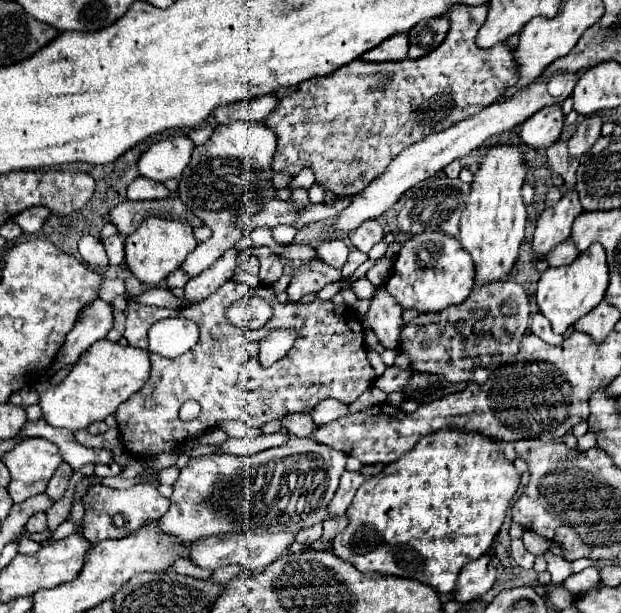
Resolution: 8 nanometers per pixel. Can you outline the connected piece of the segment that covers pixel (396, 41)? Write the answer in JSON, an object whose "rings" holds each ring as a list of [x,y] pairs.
{"rings":[[[396,34],[388,40],[384,40],[380,46],[368,50],[362,60],[364,62],[390,62],[390,60],[402,60],[408,58],[408,38],[406,34]]]}

